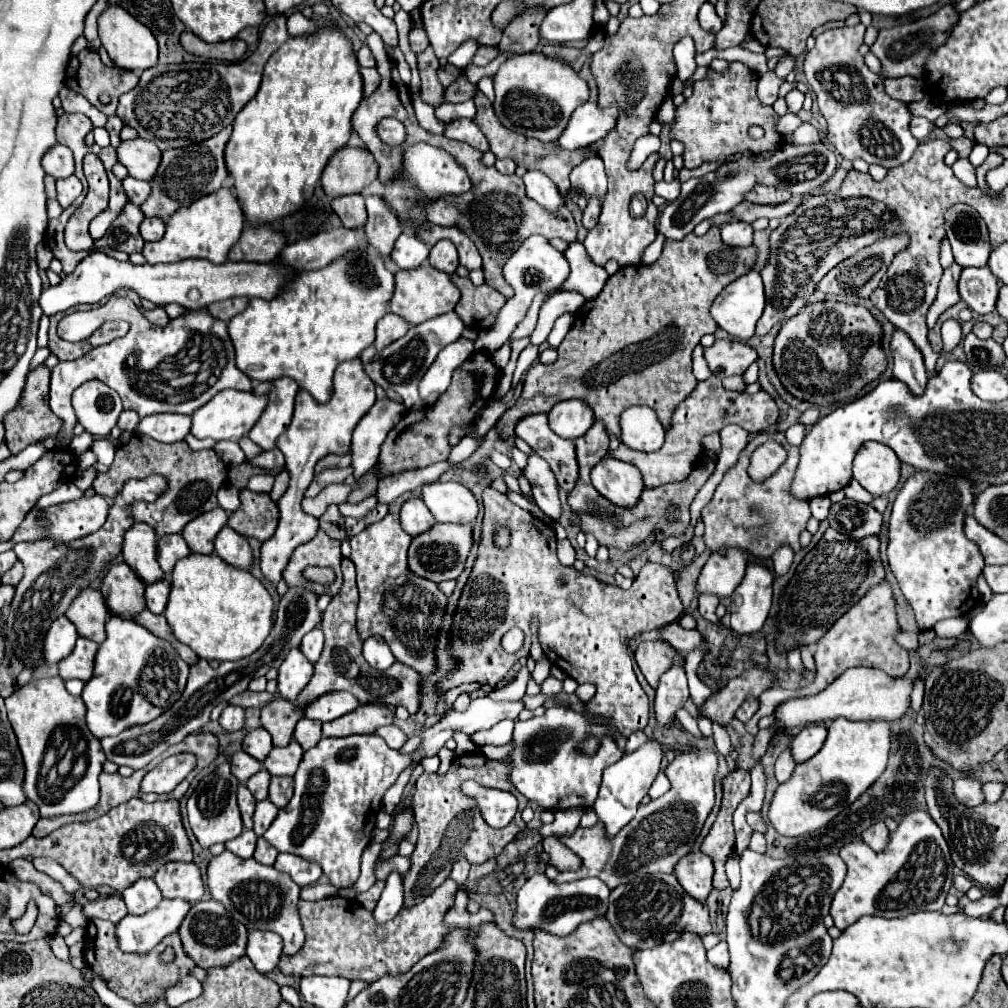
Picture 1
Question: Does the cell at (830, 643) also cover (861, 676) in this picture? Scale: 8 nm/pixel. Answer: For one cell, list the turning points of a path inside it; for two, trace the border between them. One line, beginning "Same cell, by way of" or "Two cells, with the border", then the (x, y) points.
Two cells, with the border (821, 691), (823, 691), (823, 688), (831, 685), (847, 670), (856, 667), (871, 667), (882, 670), (892, 677), (901, 678)

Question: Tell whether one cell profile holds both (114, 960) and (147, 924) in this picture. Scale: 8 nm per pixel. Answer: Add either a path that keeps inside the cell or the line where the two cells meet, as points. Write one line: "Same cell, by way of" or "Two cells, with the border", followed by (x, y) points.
Two cells, with the border (115, 924), (115, 938), (119, 950), (122, 950), (123, 954), (146, 955), (146, 953), (149, 953), (155, 947), (157, 947), (168, 935), (178, 932)

